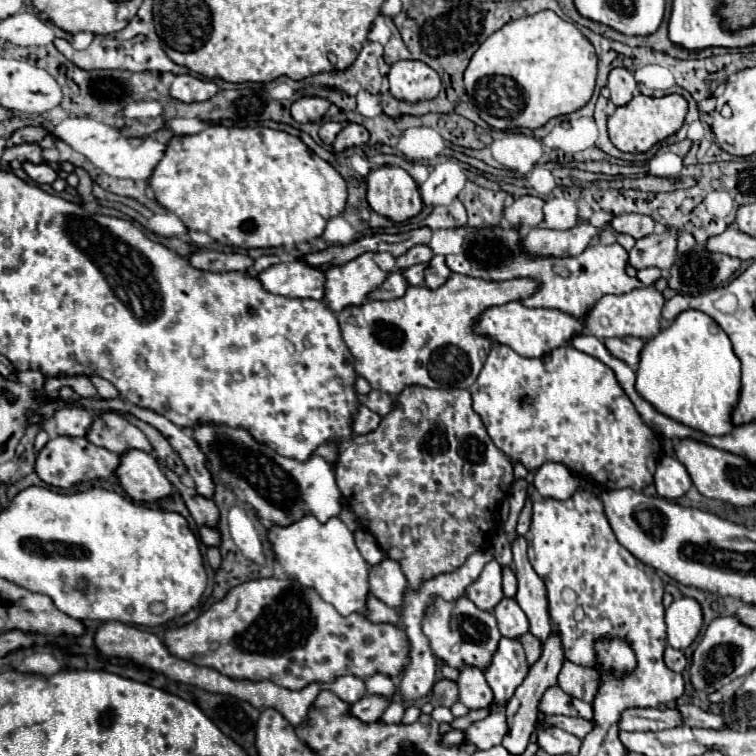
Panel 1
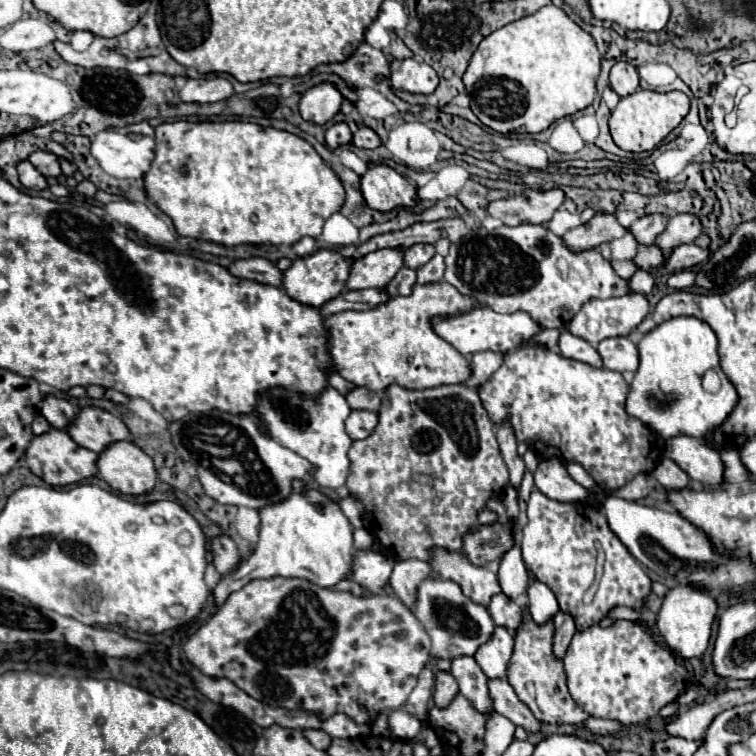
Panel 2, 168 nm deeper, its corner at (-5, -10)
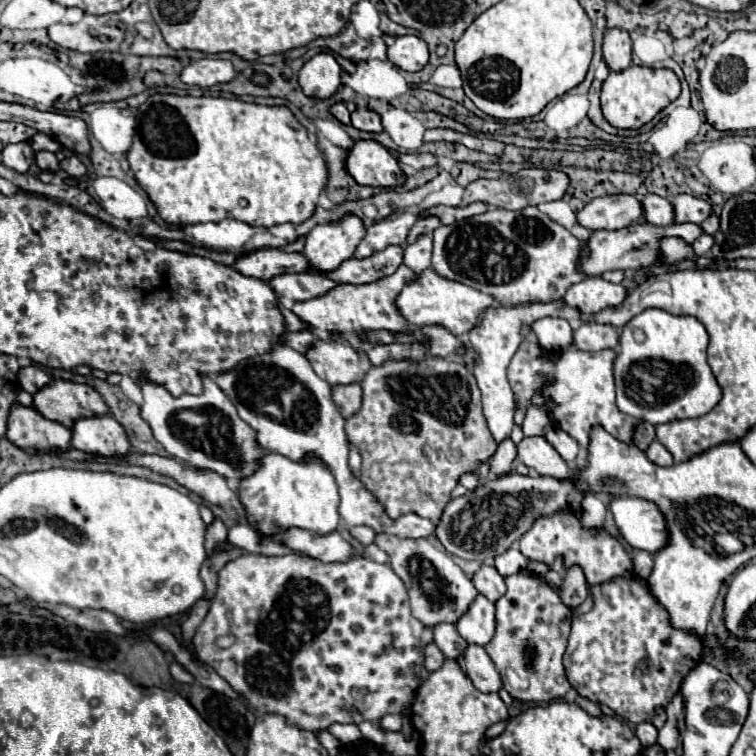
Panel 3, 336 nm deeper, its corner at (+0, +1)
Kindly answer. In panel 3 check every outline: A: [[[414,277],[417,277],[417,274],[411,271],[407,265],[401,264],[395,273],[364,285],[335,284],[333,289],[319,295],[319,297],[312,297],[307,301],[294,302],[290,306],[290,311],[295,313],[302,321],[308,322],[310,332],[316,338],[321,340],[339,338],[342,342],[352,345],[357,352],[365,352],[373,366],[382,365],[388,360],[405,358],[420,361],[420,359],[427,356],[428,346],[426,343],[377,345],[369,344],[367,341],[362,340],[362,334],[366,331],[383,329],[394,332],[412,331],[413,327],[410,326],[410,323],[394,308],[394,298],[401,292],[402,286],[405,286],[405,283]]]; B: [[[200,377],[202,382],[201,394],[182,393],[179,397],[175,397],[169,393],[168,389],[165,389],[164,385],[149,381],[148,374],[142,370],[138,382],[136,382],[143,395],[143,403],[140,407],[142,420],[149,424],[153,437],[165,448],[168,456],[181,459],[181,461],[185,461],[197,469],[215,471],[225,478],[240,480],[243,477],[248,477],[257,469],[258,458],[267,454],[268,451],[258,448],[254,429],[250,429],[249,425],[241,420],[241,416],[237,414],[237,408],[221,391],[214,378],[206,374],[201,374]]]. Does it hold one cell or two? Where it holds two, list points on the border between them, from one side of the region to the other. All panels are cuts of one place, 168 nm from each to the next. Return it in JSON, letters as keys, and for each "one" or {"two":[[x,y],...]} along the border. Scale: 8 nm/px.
{"A":"one","B":"one"}

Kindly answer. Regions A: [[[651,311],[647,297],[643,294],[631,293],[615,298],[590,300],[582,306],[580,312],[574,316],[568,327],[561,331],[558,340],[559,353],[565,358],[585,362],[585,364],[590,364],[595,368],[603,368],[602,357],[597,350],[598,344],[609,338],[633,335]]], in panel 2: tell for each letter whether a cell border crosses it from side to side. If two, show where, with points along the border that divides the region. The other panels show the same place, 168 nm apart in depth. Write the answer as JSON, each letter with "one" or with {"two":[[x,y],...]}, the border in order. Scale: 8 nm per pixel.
{"A":{"two":[[564,330],[582,337],[596,347]]}}

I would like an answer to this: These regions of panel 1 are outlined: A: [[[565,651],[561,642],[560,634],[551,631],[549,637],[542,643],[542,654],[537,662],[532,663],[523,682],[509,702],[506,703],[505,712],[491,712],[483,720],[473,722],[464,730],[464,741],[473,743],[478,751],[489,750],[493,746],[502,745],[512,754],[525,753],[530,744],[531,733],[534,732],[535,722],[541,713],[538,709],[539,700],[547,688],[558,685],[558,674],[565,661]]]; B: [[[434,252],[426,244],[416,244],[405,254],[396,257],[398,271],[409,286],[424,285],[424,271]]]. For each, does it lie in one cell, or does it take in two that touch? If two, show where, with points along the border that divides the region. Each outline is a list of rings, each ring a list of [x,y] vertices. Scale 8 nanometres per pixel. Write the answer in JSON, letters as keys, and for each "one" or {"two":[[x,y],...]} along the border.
{"A":{"two":[[504,713],[507,729],[501,739],[502,744]]},"B":{"two":[[427,263],[416,263],[399,270]]}}

